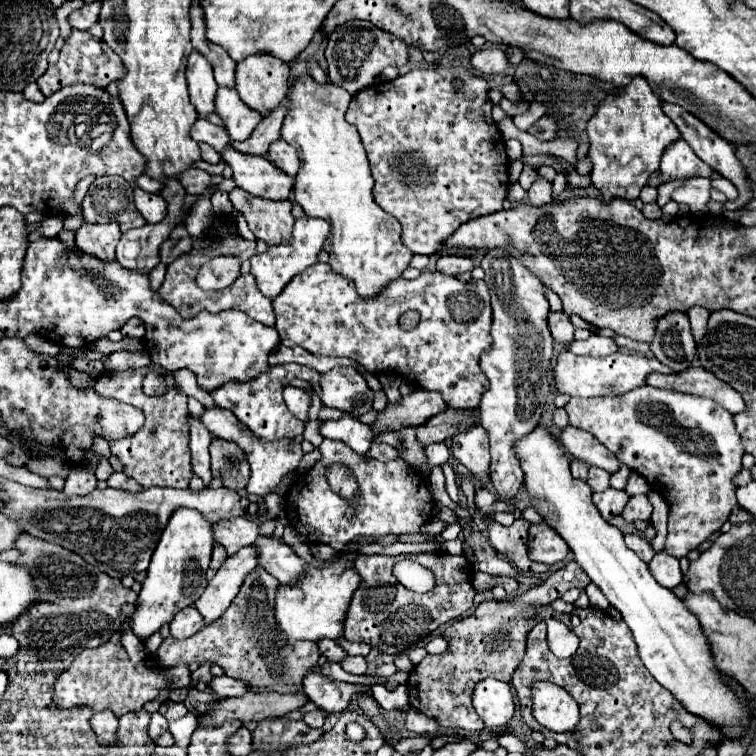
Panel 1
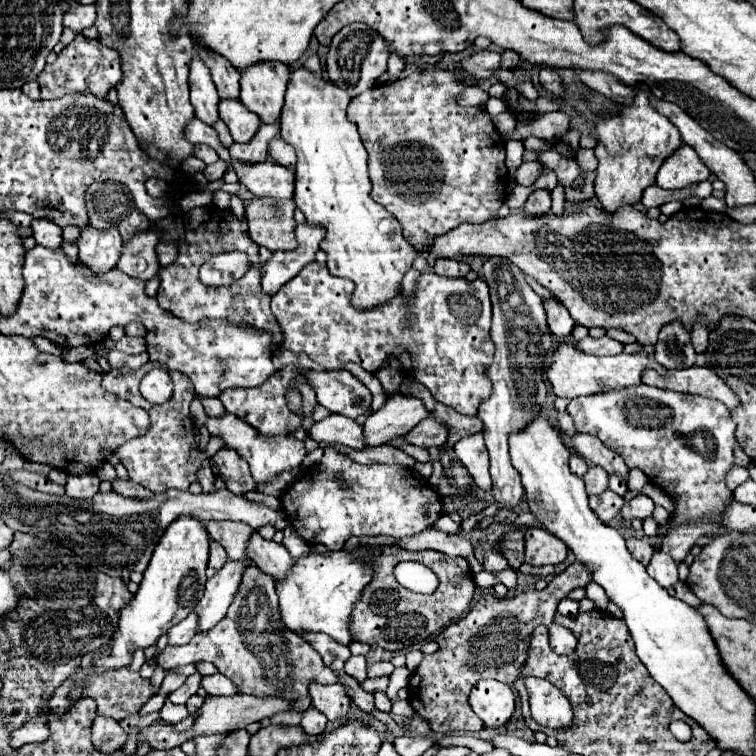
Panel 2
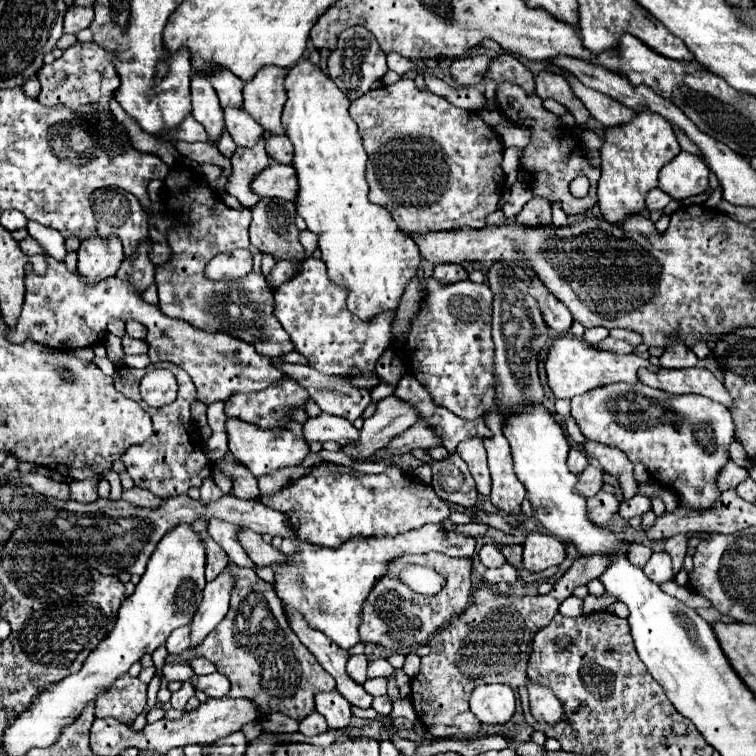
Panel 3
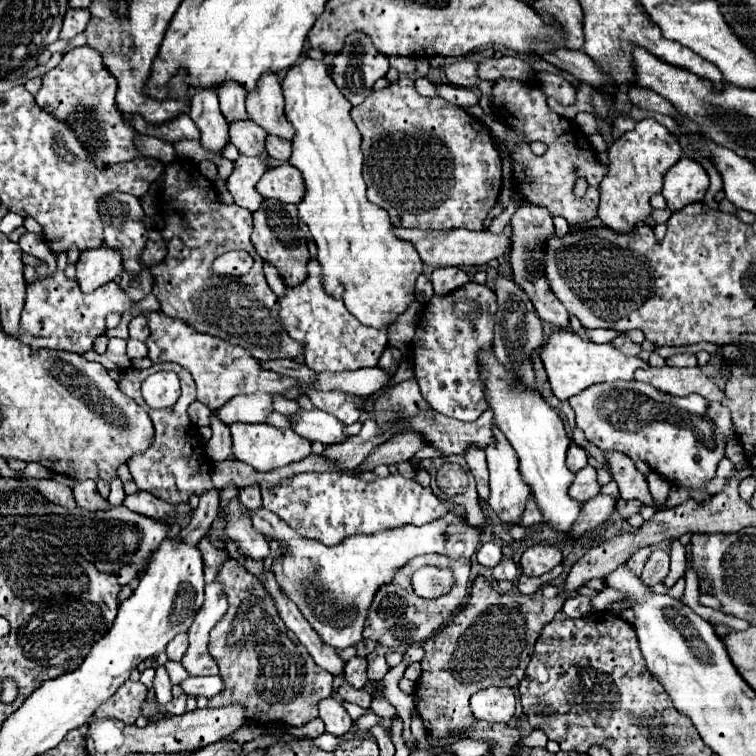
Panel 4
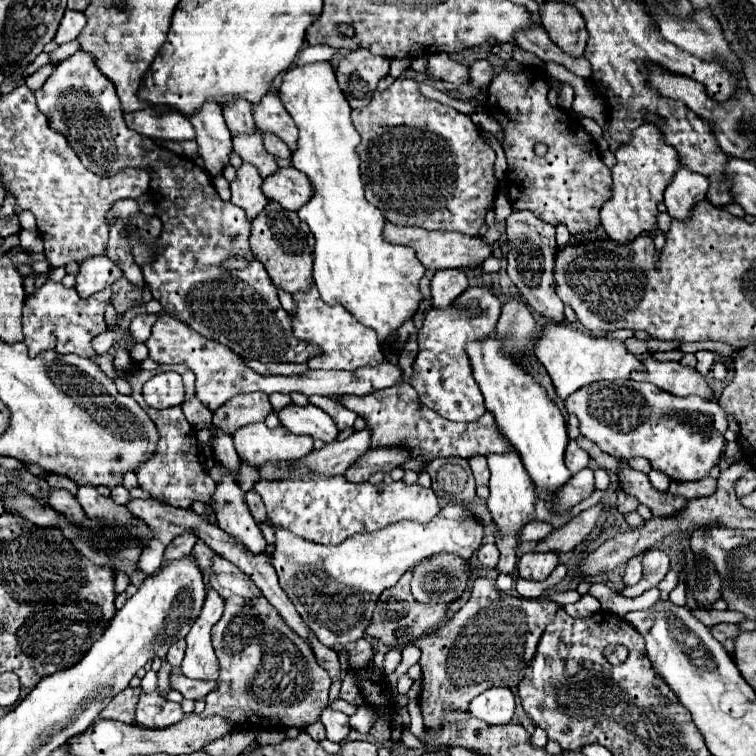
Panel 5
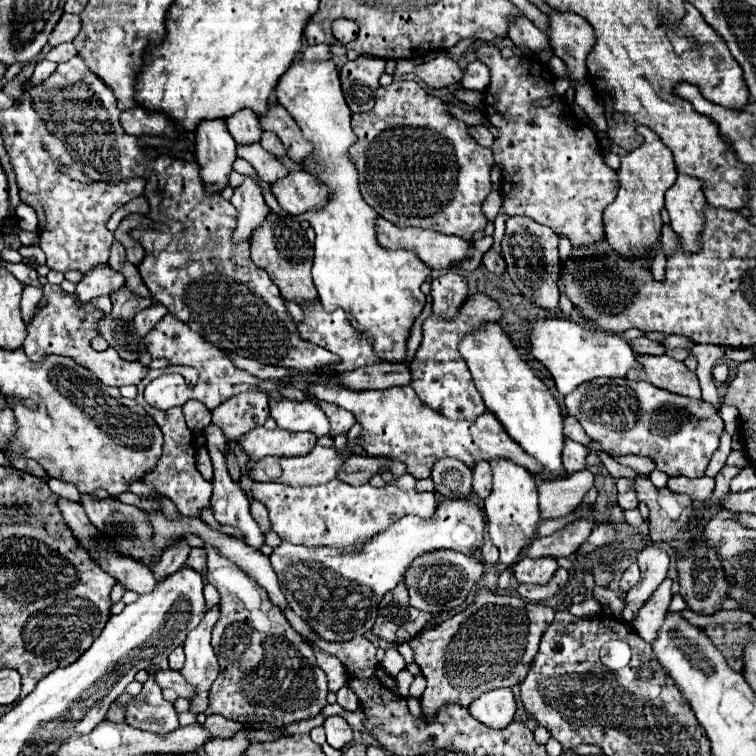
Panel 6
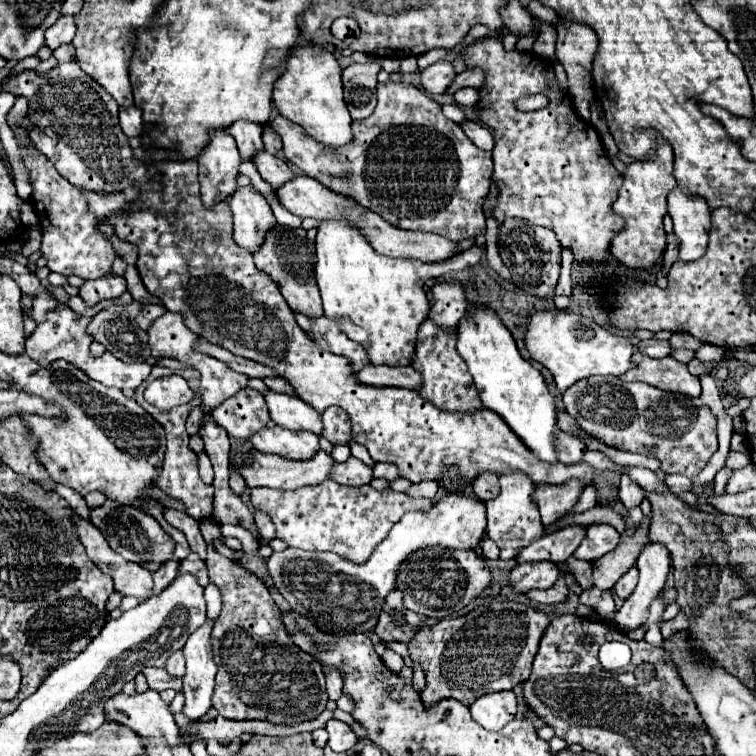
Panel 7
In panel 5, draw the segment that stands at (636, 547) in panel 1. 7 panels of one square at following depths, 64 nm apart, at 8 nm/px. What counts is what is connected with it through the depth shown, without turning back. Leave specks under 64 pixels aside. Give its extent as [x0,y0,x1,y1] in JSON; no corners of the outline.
[624,554,644,586]

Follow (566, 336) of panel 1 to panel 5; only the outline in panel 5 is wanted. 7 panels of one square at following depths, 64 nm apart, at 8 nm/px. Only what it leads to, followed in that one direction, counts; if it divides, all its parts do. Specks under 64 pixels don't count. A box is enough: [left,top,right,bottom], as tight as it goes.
[506,210,564,322]

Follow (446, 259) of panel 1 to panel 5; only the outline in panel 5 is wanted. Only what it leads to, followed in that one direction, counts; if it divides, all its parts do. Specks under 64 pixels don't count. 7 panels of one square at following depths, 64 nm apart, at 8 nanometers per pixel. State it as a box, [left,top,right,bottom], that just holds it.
[432,270,468,308]

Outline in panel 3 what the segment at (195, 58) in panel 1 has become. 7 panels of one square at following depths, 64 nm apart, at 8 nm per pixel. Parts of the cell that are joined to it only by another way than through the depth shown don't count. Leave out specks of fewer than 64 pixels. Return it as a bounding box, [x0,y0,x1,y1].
[192,70,224,144]

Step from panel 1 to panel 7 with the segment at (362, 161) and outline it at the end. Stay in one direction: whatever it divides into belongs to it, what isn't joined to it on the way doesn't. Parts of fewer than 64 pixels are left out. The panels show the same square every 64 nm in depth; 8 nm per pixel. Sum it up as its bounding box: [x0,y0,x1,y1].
[272,46,486,366]

